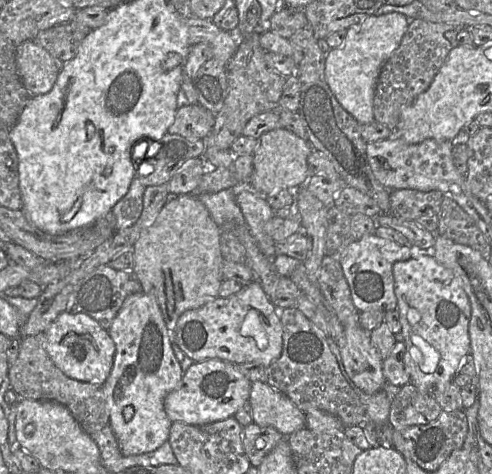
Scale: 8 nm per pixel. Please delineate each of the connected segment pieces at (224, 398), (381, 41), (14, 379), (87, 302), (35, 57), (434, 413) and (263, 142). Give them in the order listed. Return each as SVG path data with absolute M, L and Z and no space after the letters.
M208 359L194 362L184 372L179 385L165 397L164 409L172 423L205 425L224 420L233 417L248 401L251 384L235 371L233 364L226 361Z
M397 12L370 15L350 26L342 44L330 49L325 56L324 73L330 90L341 106L361 125L374 121L373 100L380 71L399 47L409 21Z
M43 332L21 340L18 357L9 367L8 378L20 399L49 400L66 406L88 434L98 432L109 423L104 384L82 382L66 376L49 357Z
M106 264L79 282L71 294L66 312L87 314L108 331L125 298L141 291L140 281L133 270L116 270Z
M33 40L16 46L16 66L22 83L32 96L48 93L61 69L51 54Z
M409 383L401 387L393 399L388 425L392 429L426 425L435 421L442 410L430 393L421 392L414 384Z
M285 128L264 133L253 153L253 173L248 185L256 192L268 194L282 188L300 186L309 178L307 158L313 150L310 143Z

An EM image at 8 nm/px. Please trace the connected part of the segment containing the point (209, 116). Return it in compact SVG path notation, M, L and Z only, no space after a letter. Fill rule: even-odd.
M189 104L178 108L175 120L168 132L190 140L206 139L215 125L215 114L200 104Z

